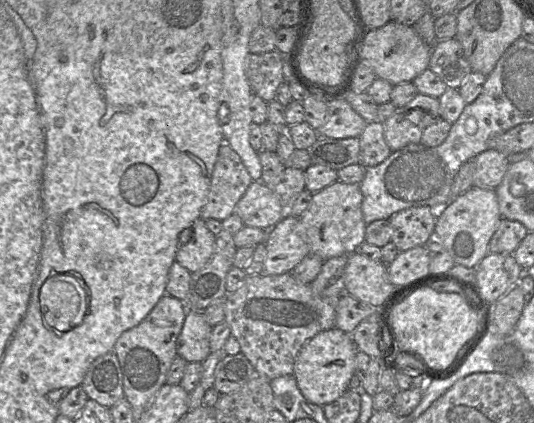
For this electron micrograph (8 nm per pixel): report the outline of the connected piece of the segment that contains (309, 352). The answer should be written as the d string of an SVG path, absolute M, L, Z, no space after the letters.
M334 327L319 332L300 349L295 363L293 376L303 396L311 403L324 406L338 399L347 389L355 374L357 355L351 334Z

